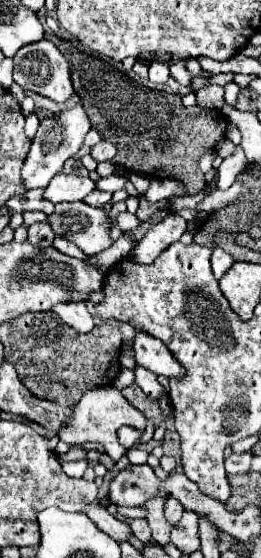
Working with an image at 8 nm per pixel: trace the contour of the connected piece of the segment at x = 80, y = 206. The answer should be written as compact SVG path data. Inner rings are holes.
M84 201L58 203L48 223L58 237L72 241L86 255L96 255L112 245L104 209L90 207Z

